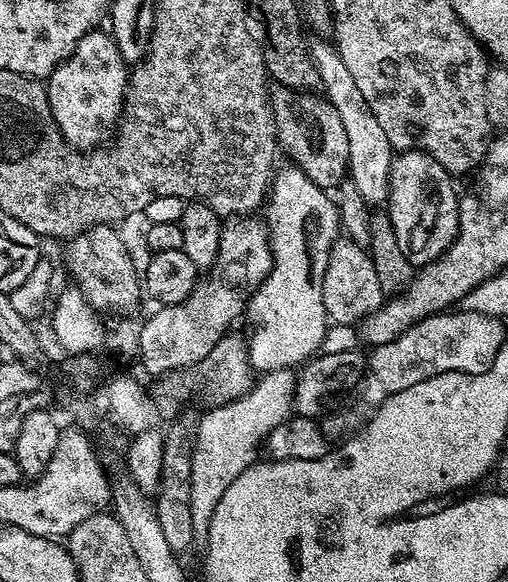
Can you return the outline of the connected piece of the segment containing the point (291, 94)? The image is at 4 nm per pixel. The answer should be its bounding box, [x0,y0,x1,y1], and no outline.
[269,85,349,191]

